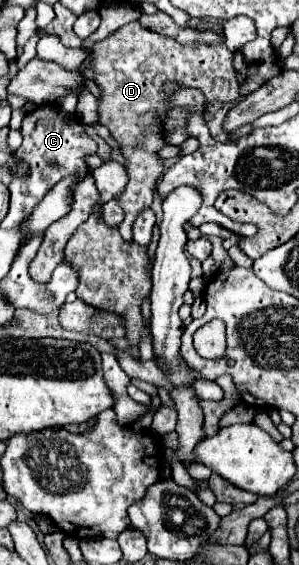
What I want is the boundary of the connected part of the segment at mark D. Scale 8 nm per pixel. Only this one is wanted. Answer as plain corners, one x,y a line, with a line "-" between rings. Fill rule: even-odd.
138,20
124,24
118,28
114,34
108,38
96,42
92,46
92,56
90,56
90,68
94,72
94,84
100,90
98,96
98,122
104,124
112,138
118,142
118,148
124,156
124,168
128,174
128,184
122,190
120,196
116,196
116,202
124,210
124,220
120,224
120,234
124,240
132,238
132,222
136,214
152,204
154,198
154,188
158,178
164,172
164,160
158,156
158,152
166,146
166,134
162,134
162,114
170,112
170,98
174,92
164,92
164,84
176,82
180,90
184,88
194,88
200,90
206,96
208,104
230,104
230,102
240,102
240,82
238,82
238,72
234,70
234,54
224,46
184,46
178,44
174,38
168,38
164,34
152,32
144,26
140,26

